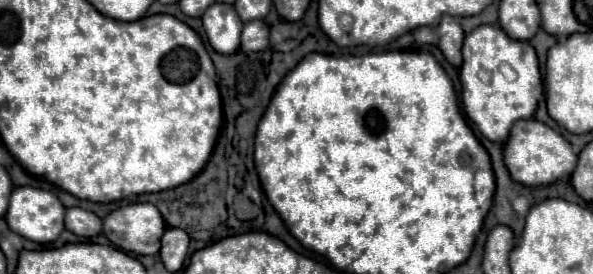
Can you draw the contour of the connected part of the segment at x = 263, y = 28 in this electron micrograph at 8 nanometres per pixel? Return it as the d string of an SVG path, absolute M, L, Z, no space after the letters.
M251 20L243 26L241 32L241 50L245 52L257 52L267 46L269 40L269 28L263 20Z

